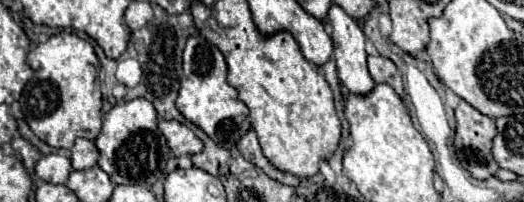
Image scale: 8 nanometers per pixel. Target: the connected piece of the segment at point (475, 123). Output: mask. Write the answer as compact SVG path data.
M459 102L455 110L455 152L463 168L475 180L487 180L497 174L499 166L491 156L491 142L497 134L495 120L477 112L467 102Z

